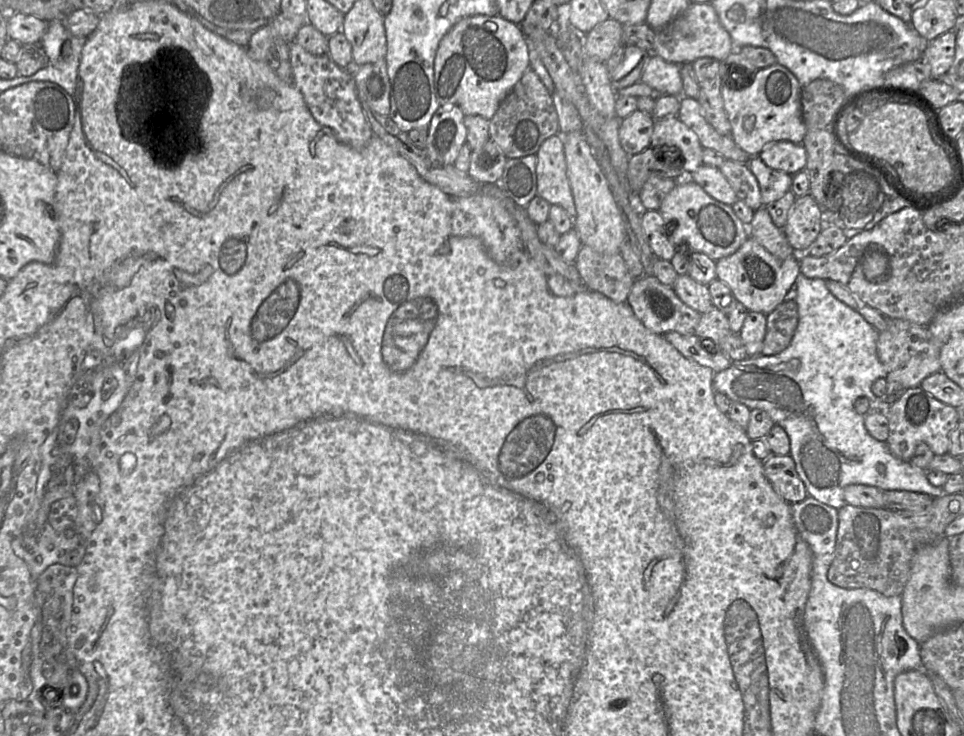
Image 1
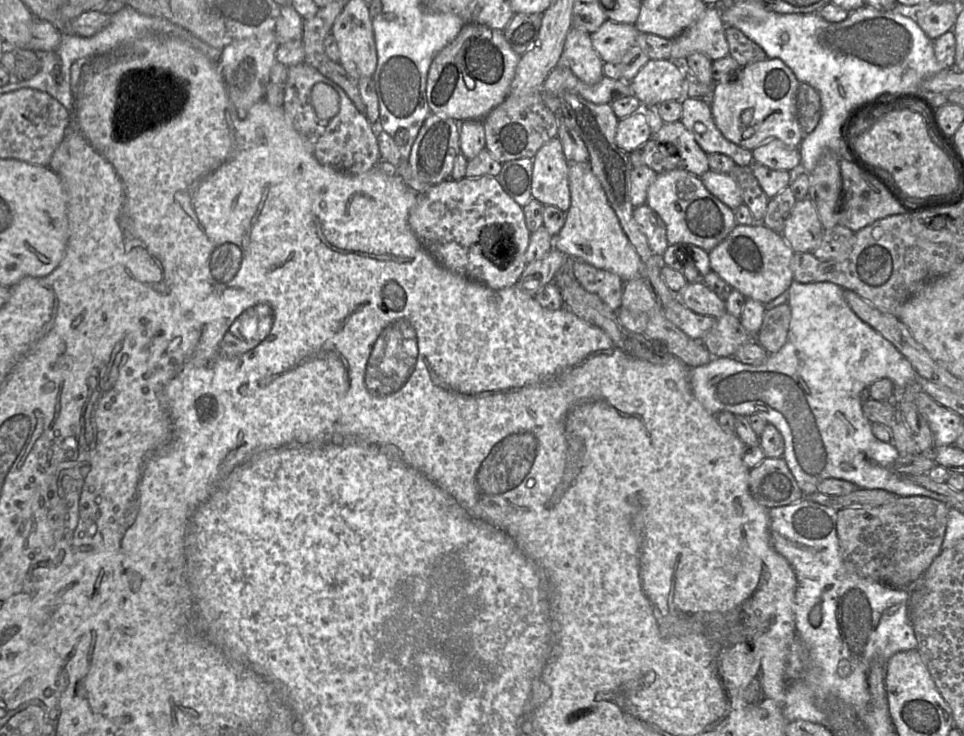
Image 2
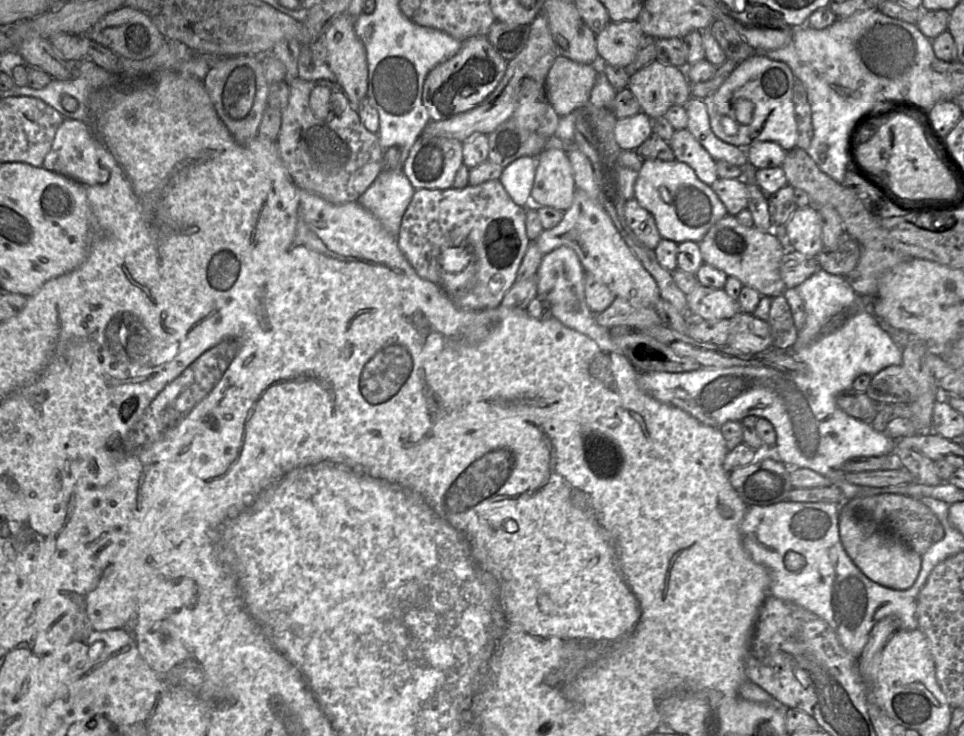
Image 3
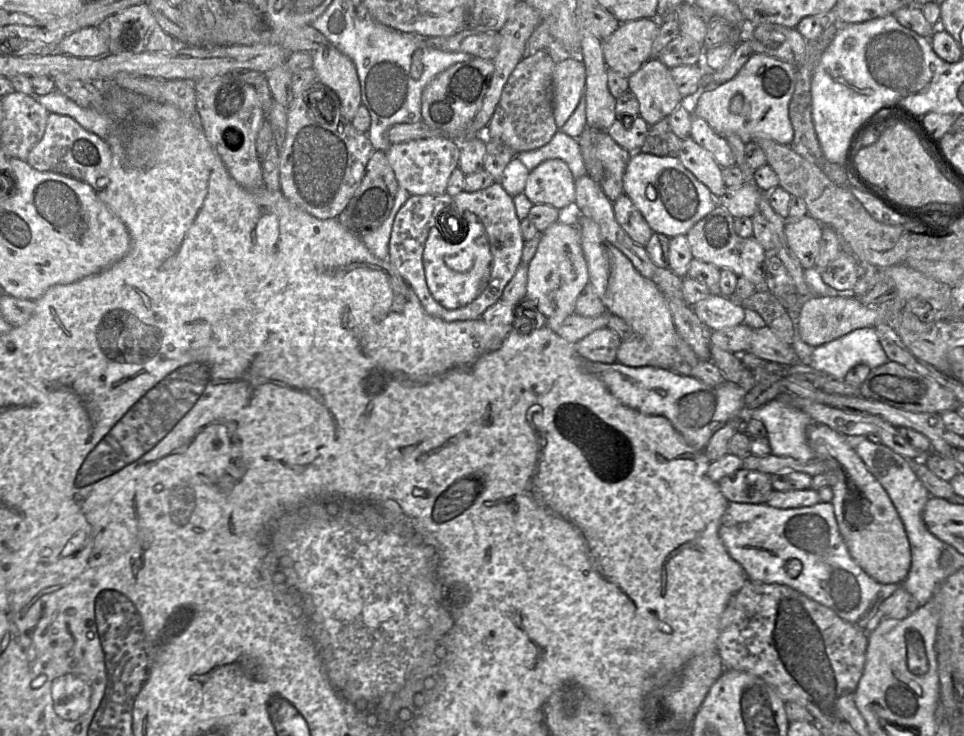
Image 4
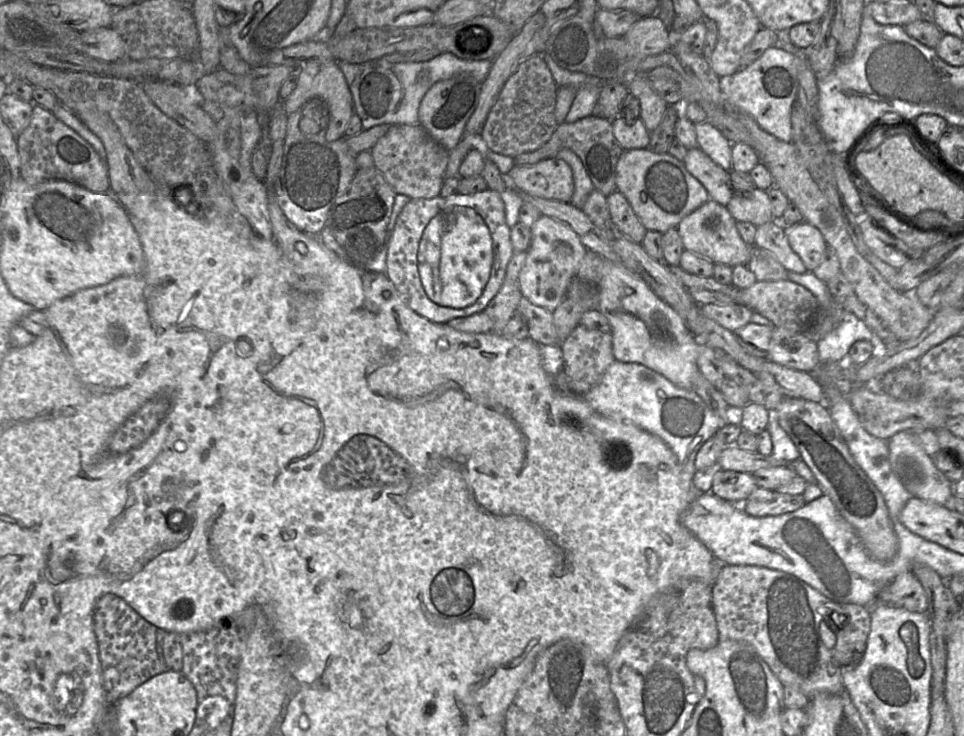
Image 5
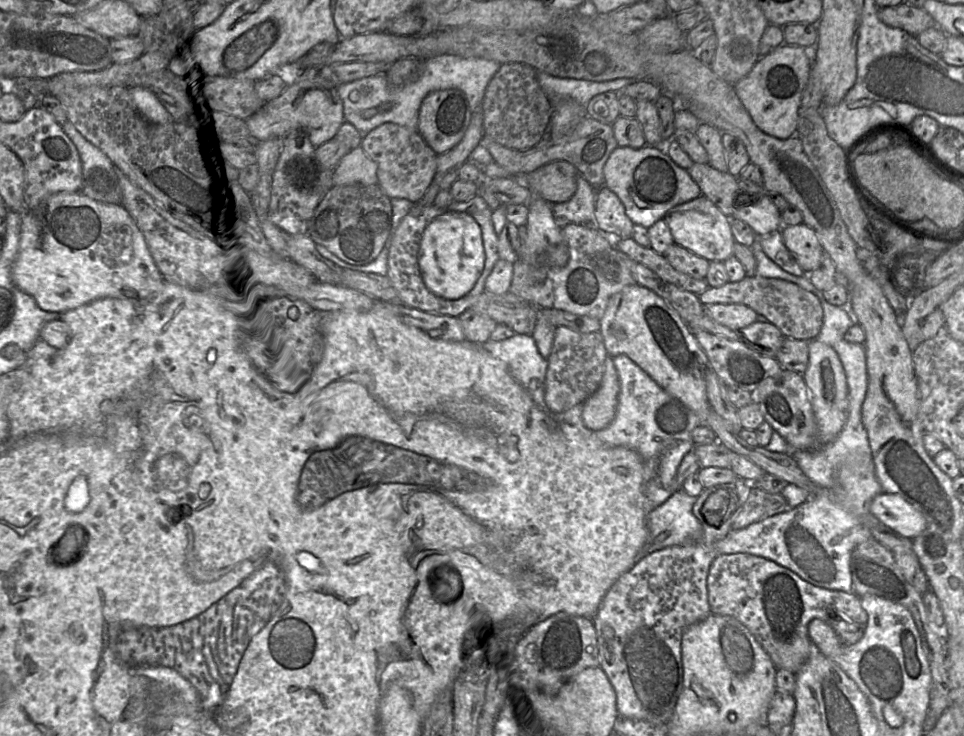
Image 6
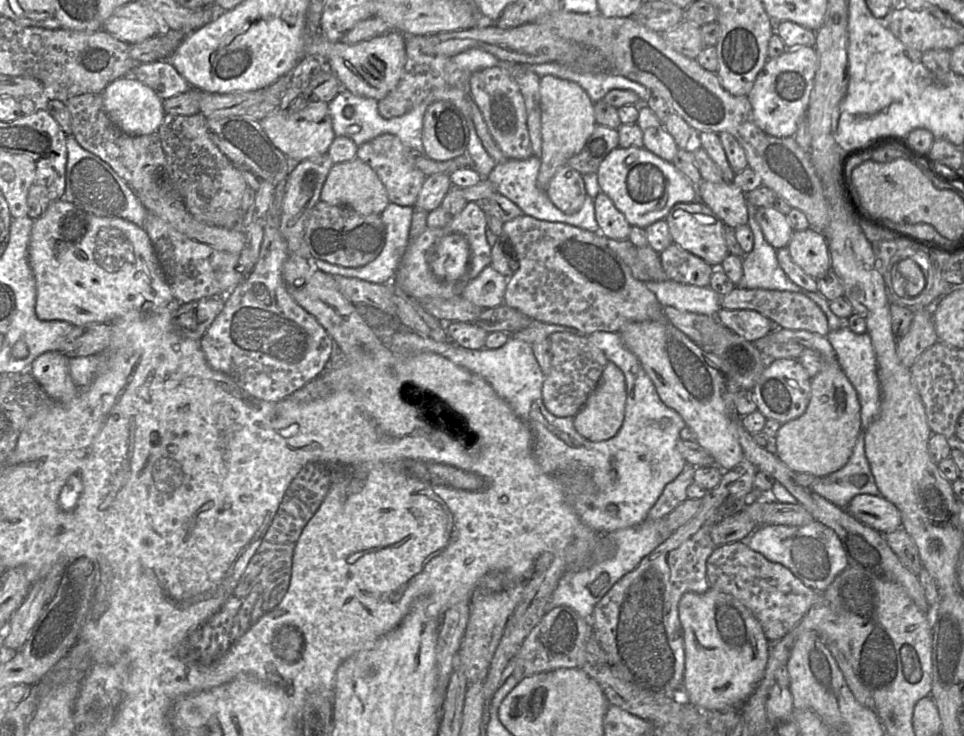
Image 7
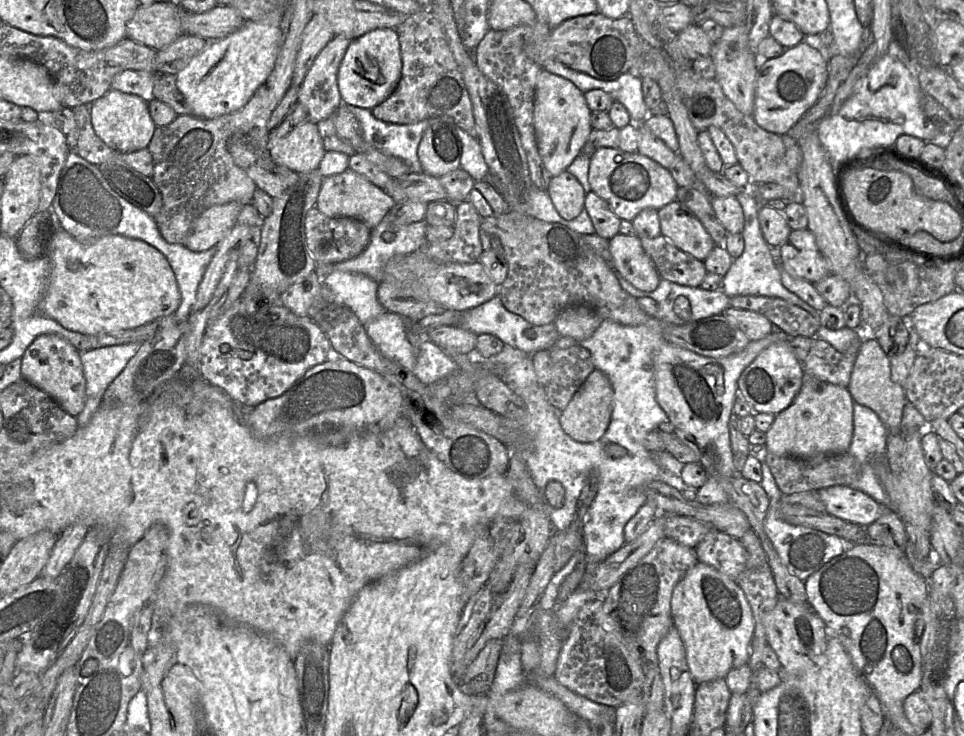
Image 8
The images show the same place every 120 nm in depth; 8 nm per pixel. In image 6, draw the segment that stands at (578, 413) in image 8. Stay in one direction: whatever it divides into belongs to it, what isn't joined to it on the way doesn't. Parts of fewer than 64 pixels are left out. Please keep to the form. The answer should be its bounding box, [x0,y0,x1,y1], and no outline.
[582,356,620,431]

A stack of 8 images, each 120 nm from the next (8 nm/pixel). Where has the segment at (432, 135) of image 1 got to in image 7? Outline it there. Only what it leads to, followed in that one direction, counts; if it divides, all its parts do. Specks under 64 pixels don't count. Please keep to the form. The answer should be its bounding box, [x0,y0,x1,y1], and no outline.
[356,133,426,207]

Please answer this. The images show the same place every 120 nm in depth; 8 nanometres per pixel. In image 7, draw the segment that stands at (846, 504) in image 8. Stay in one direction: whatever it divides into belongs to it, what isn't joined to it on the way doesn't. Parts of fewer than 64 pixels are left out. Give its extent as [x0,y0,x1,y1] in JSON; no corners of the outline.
[845,495,902,532]

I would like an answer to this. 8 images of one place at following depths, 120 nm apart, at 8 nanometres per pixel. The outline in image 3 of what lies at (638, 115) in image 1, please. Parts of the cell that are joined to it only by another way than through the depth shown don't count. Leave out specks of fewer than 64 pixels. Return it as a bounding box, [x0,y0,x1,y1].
[614,111,652,151]

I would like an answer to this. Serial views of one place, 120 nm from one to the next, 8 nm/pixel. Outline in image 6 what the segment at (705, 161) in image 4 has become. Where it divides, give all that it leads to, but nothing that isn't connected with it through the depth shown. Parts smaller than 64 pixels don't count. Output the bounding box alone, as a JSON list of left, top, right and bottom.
[688,163,738,219]

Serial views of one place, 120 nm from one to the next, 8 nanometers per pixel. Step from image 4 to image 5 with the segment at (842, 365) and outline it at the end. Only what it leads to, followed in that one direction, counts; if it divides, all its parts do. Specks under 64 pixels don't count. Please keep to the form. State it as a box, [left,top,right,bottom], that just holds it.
[817,311,876,363]

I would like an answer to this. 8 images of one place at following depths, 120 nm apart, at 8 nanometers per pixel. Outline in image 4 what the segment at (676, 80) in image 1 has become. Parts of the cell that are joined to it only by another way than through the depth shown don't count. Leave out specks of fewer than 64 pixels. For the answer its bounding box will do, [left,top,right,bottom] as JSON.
[628,58,683,126]

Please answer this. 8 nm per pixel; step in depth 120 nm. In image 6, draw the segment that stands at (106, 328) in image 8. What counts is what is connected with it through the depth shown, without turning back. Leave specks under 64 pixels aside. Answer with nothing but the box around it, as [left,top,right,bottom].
[11,191,165,313]

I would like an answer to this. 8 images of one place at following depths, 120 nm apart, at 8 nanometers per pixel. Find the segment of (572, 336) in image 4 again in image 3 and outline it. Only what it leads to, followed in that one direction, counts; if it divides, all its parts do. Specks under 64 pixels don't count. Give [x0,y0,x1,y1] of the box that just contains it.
[595,297,662,331]

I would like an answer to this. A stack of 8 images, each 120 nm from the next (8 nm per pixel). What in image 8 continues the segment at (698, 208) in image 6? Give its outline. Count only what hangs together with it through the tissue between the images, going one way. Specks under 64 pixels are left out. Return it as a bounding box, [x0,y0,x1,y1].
[658,201,716,261]

